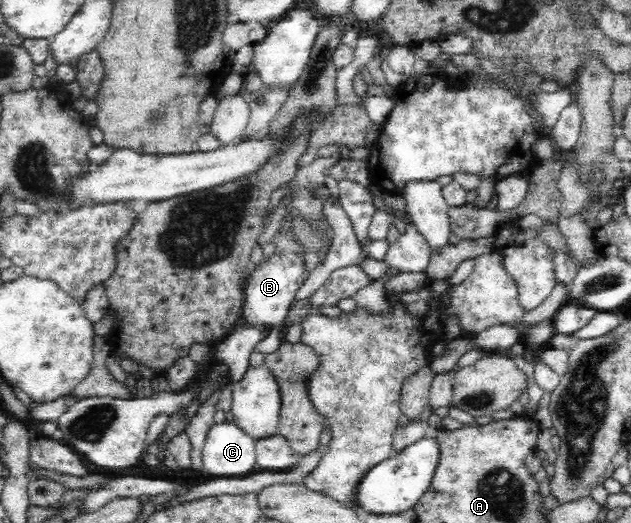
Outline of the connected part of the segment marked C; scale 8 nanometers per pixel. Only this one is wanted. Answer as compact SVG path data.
M233 421L213 424L202 448L202 471L212 477L245 476L256 467L256 442Z

